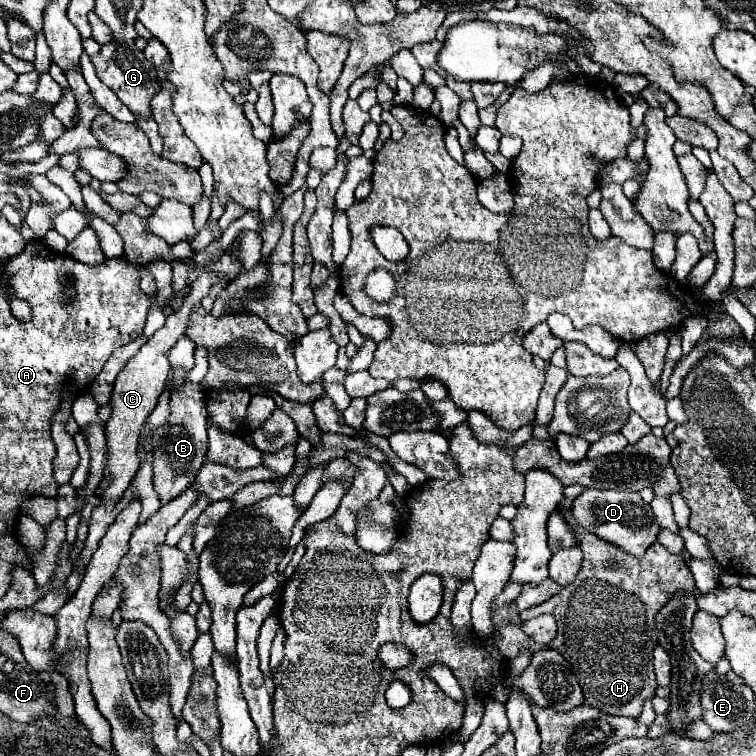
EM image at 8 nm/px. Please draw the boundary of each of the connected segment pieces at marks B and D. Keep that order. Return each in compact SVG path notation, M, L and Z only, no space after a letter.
M184 382L170 390L170 416L152 436L152 482L162 506L188 490L196 480L208 450L206 418L206 394L198 388L198 384Z
M584 490L574 498L572 514L582 528L614 546L620 546L620 550L636 558L644 556L660 532L660 526L654 522L650 504L646 504L638 492L630 490Z

